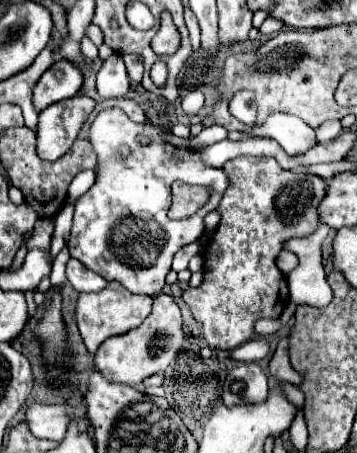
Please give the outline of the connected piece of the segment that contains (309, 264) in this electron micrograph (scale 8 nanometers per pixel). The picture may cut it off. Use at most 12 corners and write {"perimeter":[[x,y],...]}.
{"perimeter":[[328,226],[286,241],[300,259],[286,279],[290,301],[324,307],[332,289],[322,267]]}

